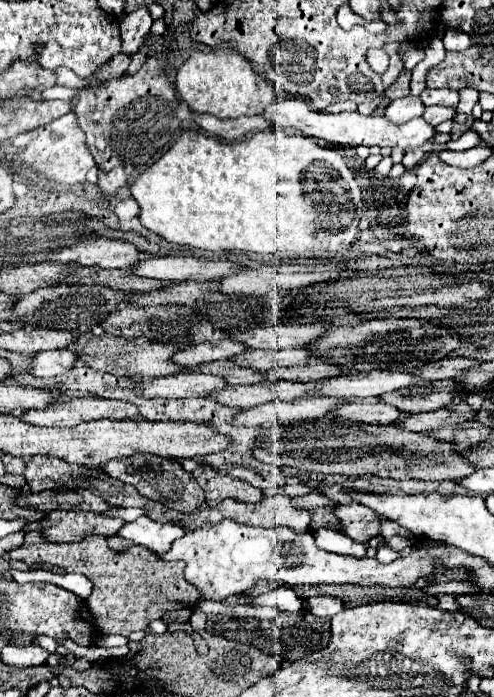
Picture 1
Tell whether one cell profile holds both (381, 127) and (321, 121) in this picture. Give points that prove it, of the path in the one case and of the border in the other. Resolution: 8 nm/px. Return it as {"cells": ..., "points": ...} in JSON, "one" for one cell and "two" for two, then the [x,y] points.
{"cells":"one","points":[[351,127]]}

